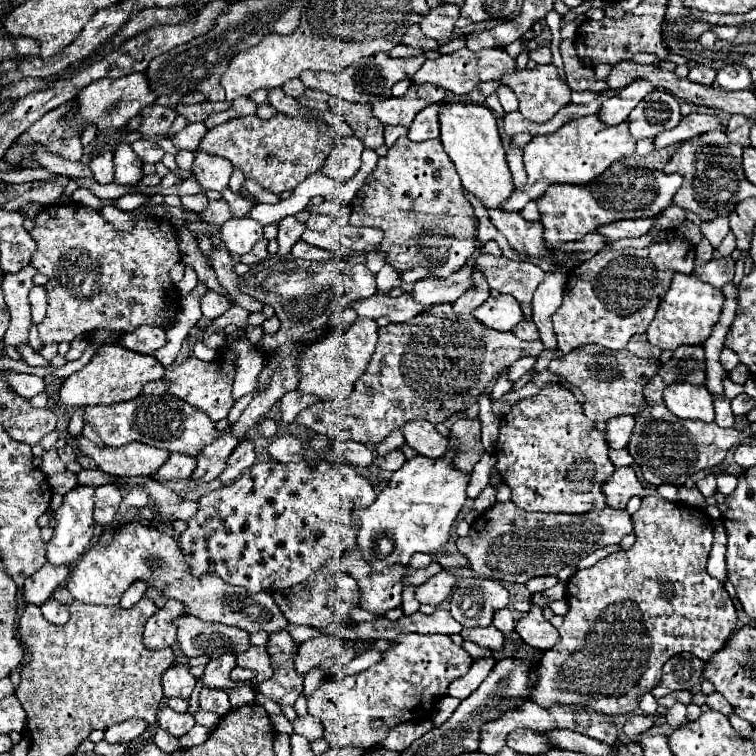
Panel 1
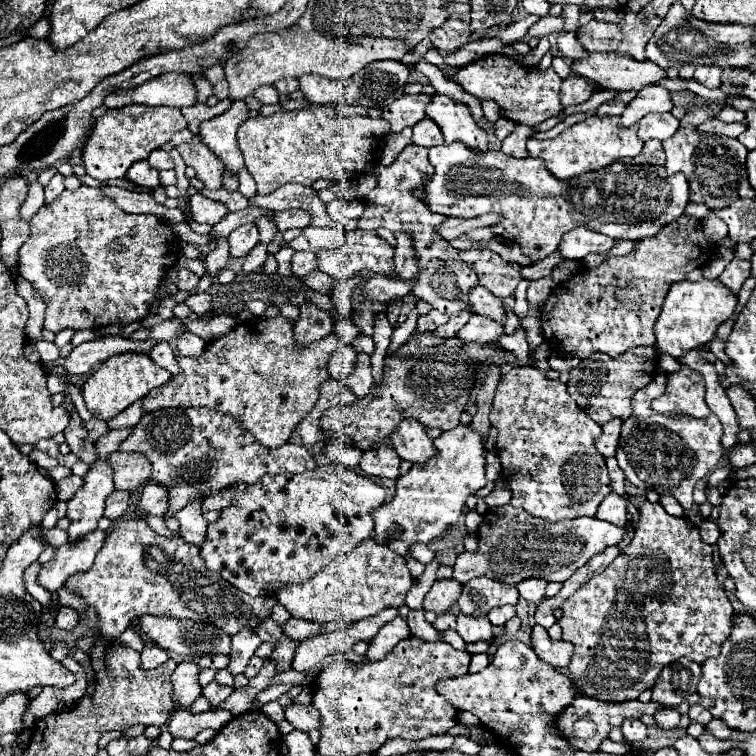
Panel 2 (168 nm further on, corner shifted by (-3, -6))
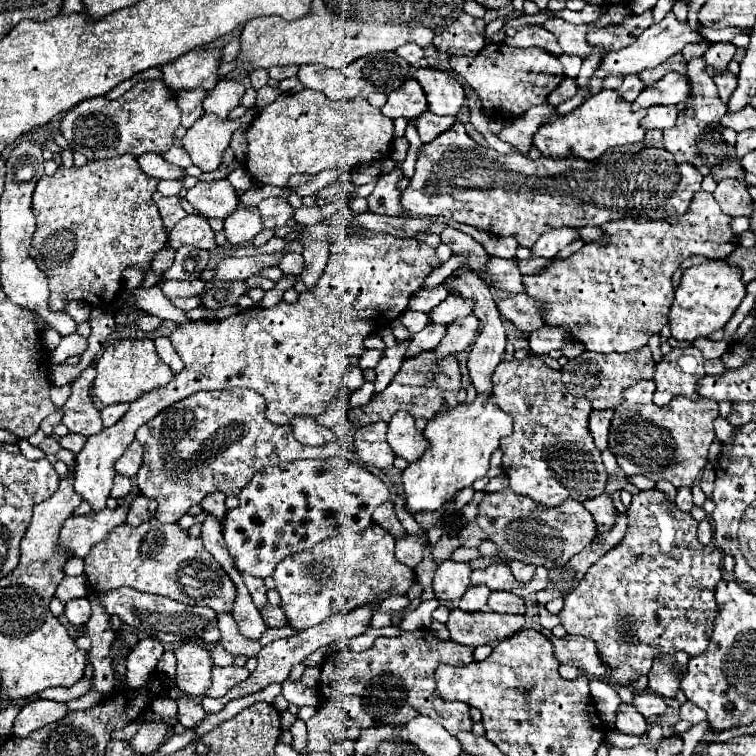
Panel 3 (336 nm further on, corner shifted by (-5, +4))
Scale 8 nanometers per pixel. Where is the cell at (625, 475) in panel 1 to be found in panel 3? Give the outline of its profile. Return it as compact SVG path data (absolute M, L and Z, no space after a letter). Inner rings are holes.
M603 492L599 498L591 498L589 502L583 502L583 506L595 516L599 532L611 530L611 526L615 524L615 514L619 514L619 512L613 506L613 500L611 500L609 494Z

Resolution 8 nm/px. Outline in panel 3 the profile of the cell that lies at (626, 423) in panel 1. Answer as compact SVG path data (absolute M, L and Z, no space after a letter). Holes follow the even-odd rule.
M595 410L589 418L589 430L593 434L593 440L597 444L599 450L607 450L607 442L609 442L609 426L611 426L611 418L613 418L613 410Z

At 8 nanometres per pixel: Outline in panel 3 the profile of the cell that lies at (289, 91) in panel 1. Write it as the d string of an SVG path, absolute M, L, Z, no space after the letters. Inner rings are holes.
M273 66L267 70L271 78L275 80L285 80L285 78L291 78L291 76L297 76L299 72L299 66Z

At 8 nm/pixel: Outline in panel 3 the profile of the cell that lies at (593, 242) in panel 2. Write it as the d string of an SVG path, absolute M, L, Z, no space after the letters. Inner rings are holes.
M559 228L559 230L549 230L545 232L539 242L531 248L533 256L543 256L543 258L553 258L559 250L567 248L571 242L579 240L579 230L577 228Z

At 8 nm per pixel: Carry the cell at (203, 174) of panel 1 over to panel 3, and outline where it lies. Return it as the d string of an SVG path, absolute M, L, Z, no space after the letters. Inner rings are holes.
M255 106L249 108L241 118L225 122L217 116L205 114L187 130L181 144L195 166L199 166L203 172L213 172L219 168L223 152L229 148L231 134L243 126L249 126L257 114L259 110Z

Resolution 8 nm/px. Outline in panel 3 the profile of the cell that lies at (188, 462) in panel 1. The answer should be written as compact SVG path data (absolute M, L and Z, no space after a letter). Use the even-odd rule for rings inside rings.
M139 494L139 496L131 502L131 506L129 506L127 524L129 524L129 526L139 526L141 522L149 520L149 518L155 514L155 510L157 510L157 502L151 500L151 498L147 498L147 496L143 496L143 494Z

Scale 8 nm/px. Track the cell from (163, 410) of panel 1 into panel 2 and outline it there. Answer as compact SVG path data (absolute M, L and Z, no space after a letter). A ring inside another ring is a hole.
M167 408L145 414L133 428L133 434L121 444L121 452L141 452L149 458L155 474L149 478L149 484L167 488L169 516L175 516L177 510L197 498L217 494L225 488L237 488L241 484L255 484L267 472L301 474L317 466L305 446L283 444L279 448L267 448L257 444L237 416L209 408Z

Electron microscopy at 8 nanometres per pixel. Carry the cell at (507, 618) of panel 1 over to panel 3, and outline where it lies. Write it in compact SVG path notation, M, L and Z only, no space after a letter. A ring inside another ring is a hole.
M491 592L487 606L489 610L501 612L501 614L523 614L525 612L523 598L511 592Z

